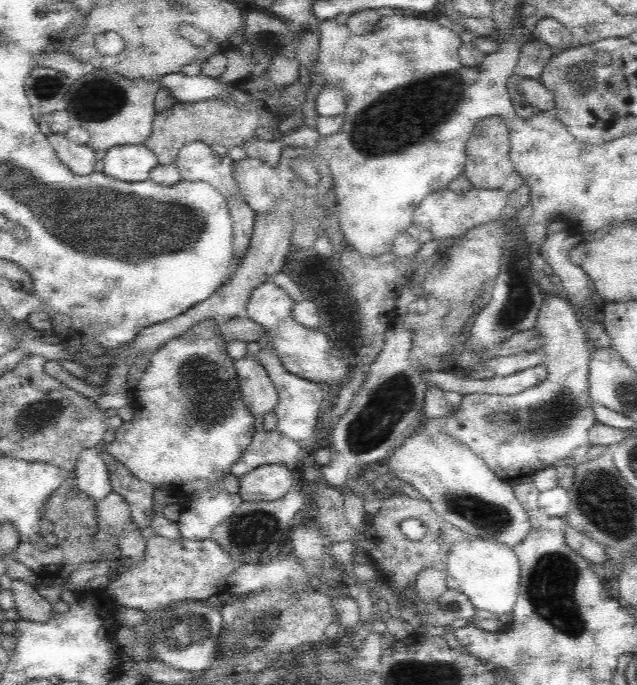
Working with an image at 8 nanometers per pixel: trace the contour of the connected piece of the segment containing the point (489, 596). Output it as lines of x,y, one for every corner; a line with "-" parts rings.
466,536
466,540
458,540
450,554
448,554
448,574
460,582
462,594
470,600
470,604
478,610
488,610
492,614
506,614
512,612
512,608
516,606
518,594
520,594
520,562
518,556
514,554
512,548
508,548
506,544
500,542
486,542
482,538
476,536

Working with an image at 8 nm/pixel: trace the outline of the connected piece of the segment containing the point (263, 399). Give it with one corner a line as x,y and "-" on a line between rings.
244,354
242,358
234,360
234,366
242,398
248,410
254,416
264,416
268,412
274,412
278,404
278,392
266,368
260,364
260,360
252,354

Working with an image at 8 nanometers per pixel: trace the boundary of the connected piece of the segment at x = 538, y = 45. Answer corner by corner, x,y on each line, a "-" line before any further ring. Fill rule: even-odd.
540,40
526,42
520,50
520,60
518,60
514,76
516,78
540,80
544,68
554,58
554,54
556,54
556,50
550,48
546,42
540,42

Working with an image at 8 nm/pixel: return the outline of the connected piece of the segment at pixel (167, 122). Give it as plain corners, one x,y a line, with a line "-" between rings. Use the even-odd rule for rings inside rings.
264,74
264,76
248,76
246,80
230,86
218,98
210,98
198,104
182,104
176,100
176,104
170,110
162,110
154,118
152,136
148,138
146,146
158,156
158,162
164,166
174,164
178,150
196,140
208,146
222,144
228,150
234,146
244,146
248,144
248,140
254,138
254,132
258,128
278,132
278,126
286,122
288,112
282,104
282,98
288,88
290,86
284,88
284,86
272,84

